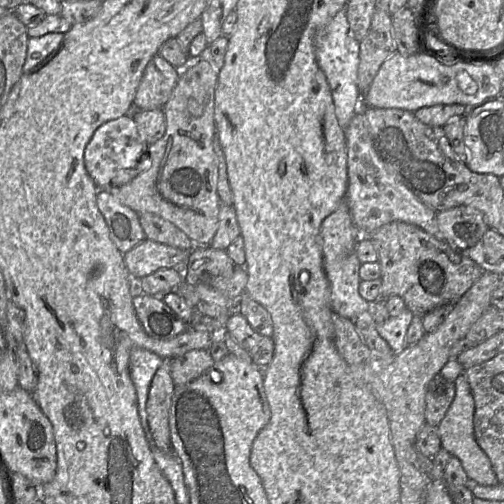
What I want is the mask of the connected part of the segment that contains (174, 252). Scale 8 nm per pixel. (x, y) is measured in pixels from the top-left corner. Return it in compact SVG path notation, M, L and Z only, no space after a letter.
M146 238L144 241L139 243L133 249L125 253L124 260L132 278L142 279L143 277L148 276L159 269L183 268L183 273L184 273L184 265L188 258L188 254L189 254L188 251L182 250L173 246L169 246L166 244L162 244L162 243Z

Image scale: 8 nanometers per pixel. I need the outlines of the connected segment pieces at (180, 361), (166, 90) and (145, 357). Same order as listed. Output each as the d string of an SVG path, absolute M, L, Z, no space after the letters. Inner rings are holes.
M193 349L170 361L175 385L183 385L210 371L216 362L207 349Z
M157 53L145 68L133 104L146 110L162 108L177 83L179 71Z
M133 348L130 353L129 369L135 385L138 401L138 412L142 427L149 442L152 442L147 415L147 400L151 381L158 368L165 361L154 352L143 348Z

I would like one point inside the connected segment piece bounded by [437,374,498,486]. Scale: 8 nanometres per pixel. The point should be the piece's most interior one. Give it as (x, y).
(456, 430)

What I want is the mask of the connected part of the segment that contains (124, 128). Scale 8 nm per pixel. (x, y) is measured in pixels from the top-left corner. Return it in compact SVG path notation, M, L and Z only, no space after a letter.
M123 115L99 126L85 147L85 167L99 189L124 185L150 164L149 143L139 134L133 118Z

